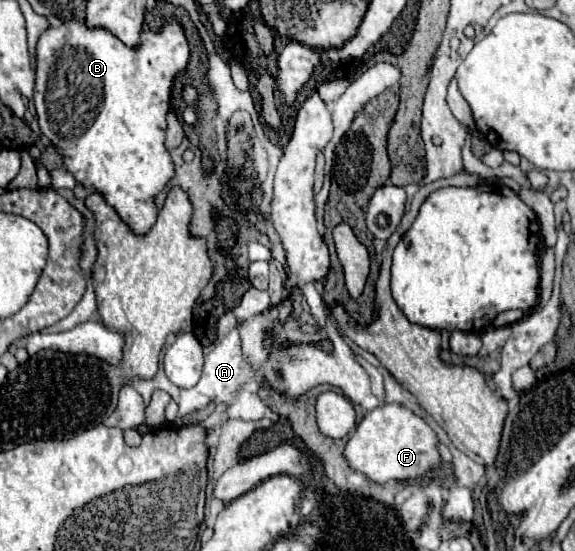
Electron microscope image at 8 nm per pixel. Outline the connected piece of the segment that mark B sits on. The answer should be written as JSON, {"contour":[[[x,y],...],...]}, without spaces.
{"contour":[[[67,20],[59,28],[47,28],[37,44],[35,108],[41,132],[63,156],[63,170],[71,172],[83,188],[97,192],[121,216],[129,230],[145,236],[157,220],[155,196],[175,176],[175,166],[165,148],[165,116],[173,78],[187,68],[189,46],[179,22],[167,22],[159,34],[145,30],[137,50],[115,40],[111,32],[83,28],[83,20]]]}

